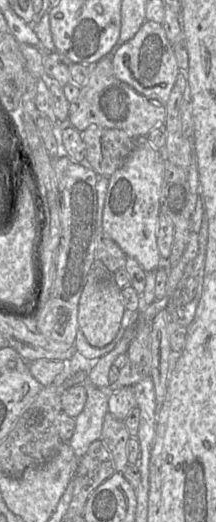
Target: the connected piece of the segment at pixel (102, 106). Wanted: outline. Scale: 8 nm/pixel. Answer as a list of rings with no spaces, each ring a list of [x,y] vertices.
[[[115,45],[107,56],[93,65],[87,82],[81,86],[79,96],[70,103],[68,120],[78,131],[84,131],[90,126],[99,126],[121,129],[134,139],[146,137],[153,128],[164,125],[166,107],[146,98],[115,76],[112,59],[118,48]]]

